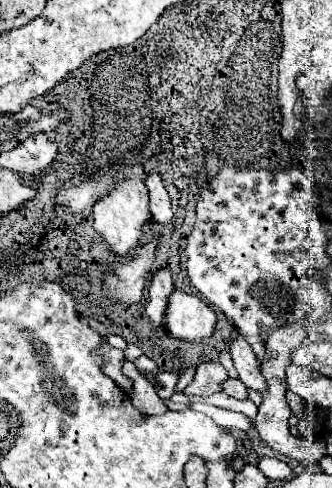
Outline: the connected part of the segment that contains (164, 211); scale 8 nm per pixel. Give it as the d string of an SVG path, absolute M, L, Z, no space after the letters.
M155 173L155 175L149 175L147 181L145 181L147 189L149 189L149 199L151 199L151 215L153 215L153 221L157 221L159 225L169 225L173 221L173 205L171 205L171 197L169 193L165 191L163 187L163 181L161 177Z

